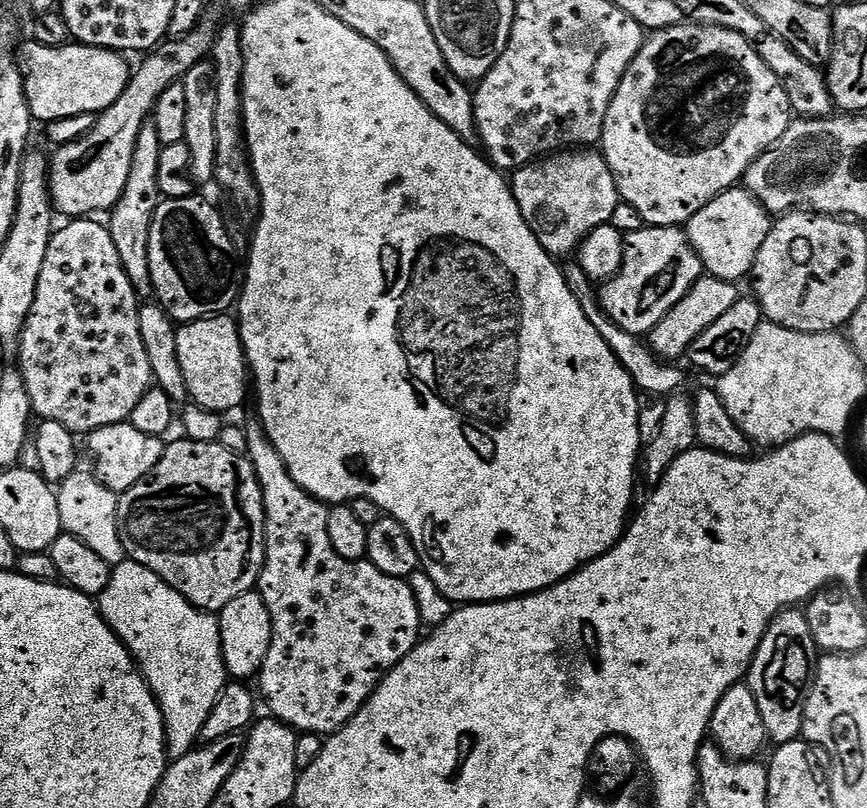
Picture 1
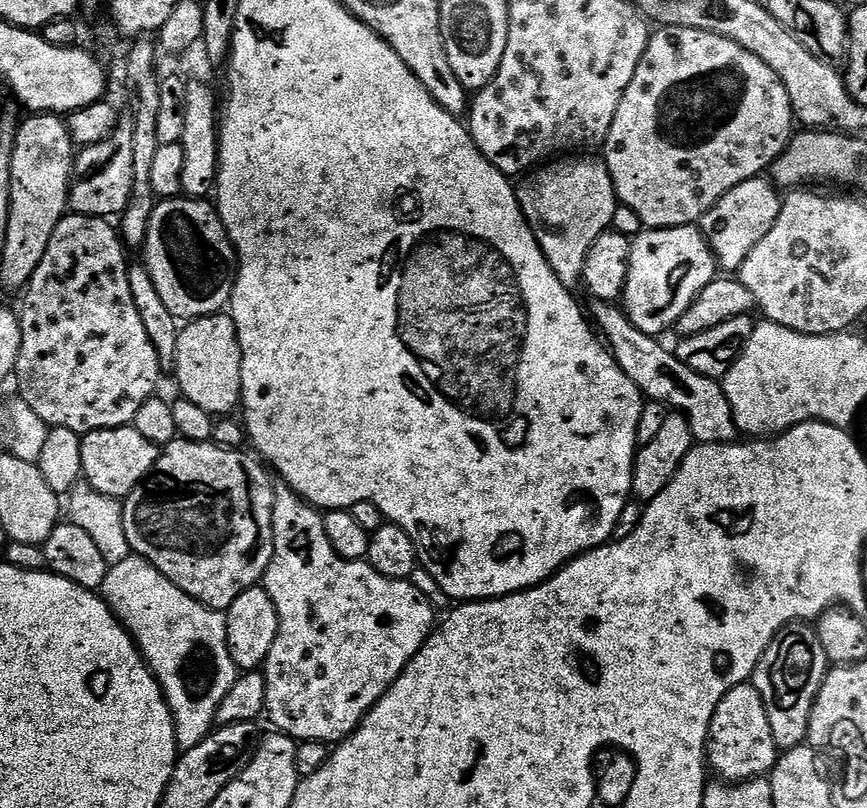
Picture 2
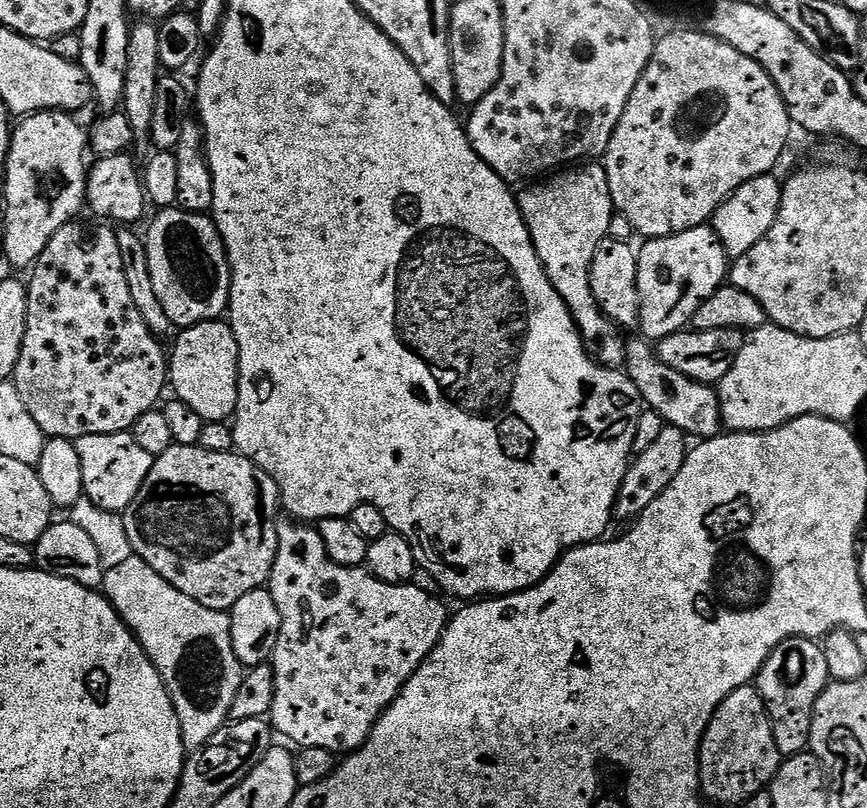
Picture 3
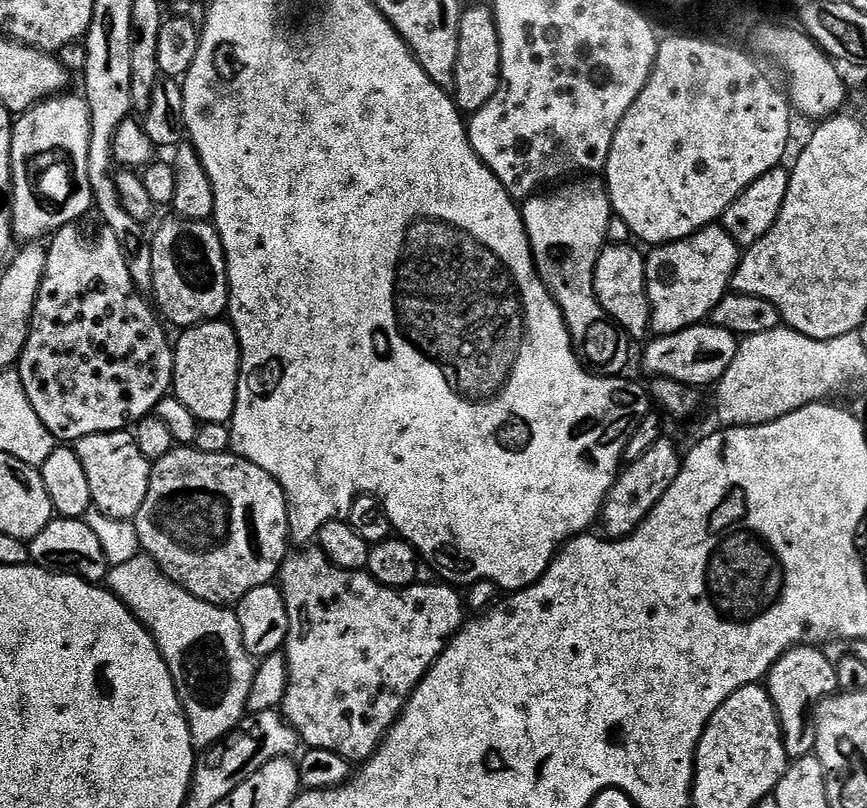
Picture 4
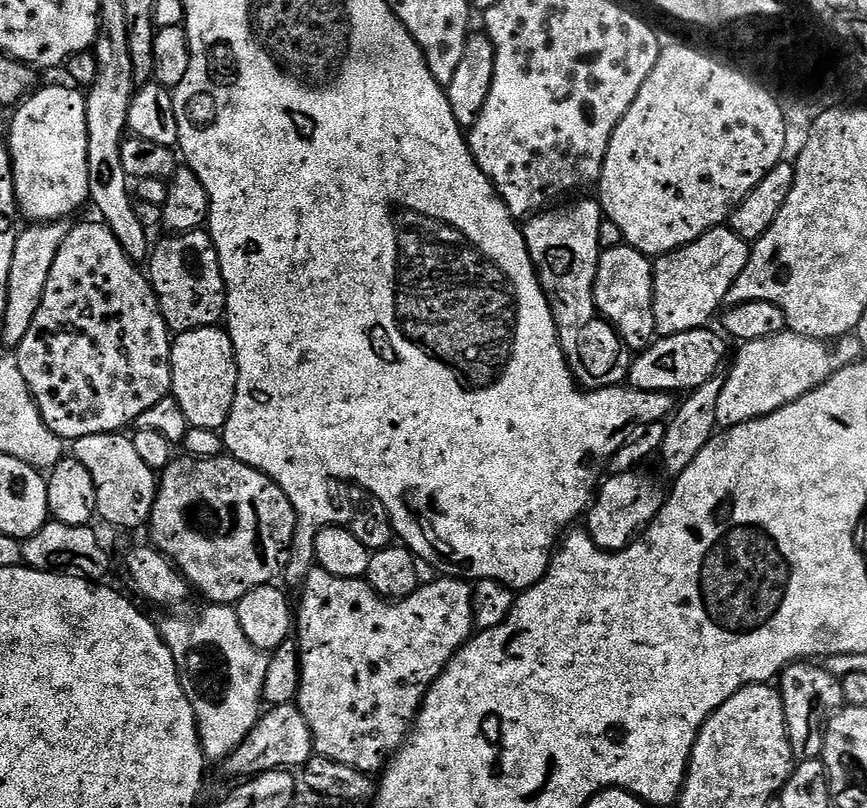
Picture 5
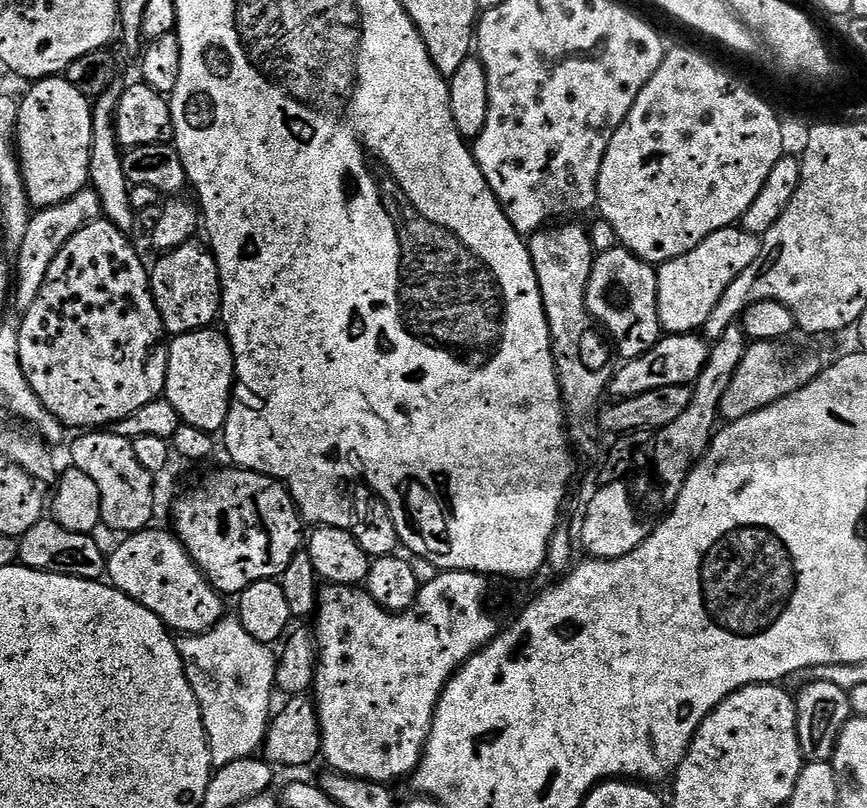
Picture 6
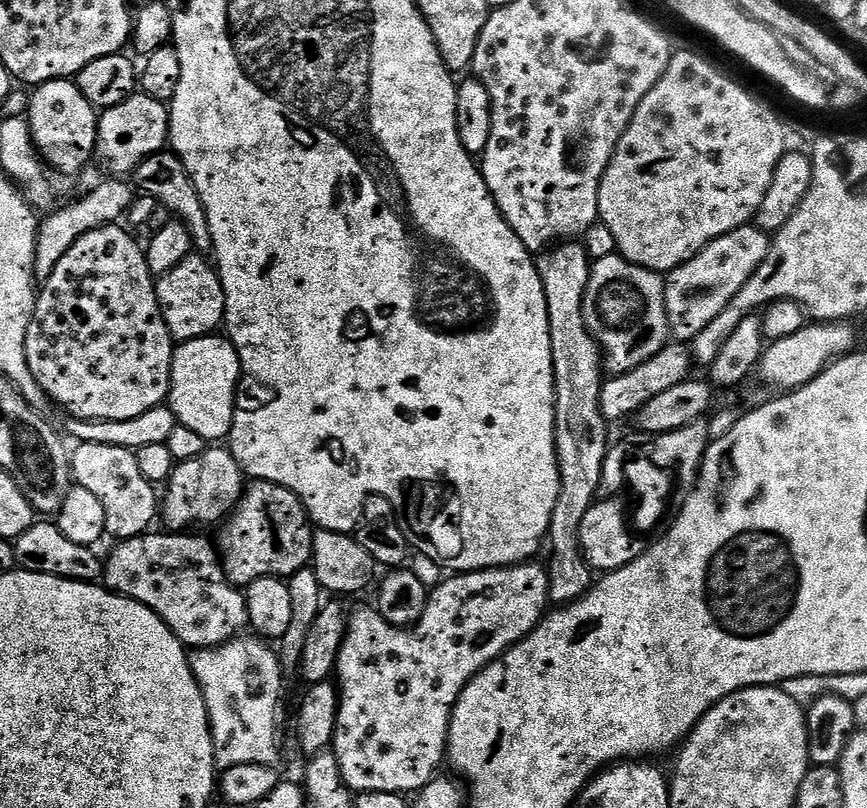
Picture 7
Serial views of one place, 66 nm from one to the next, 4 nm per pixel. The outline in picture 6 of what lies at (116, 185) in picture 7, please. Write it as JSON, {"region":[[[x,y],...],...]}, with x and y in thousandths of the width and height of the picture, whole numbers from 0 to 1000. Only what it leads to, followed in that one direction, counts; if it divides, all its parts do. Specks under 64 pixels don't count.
{"region":[[[103,230],[90,240],[82,243],[76,250],[63,252],[57,257],[47,257],[37,262],[35,280],[30,280],[30,295],[21,303],[23,312],[16,317],[16,376],[20,382],[33,381],[44,369],[44,359],[48,359],[48,349],[53,349],[53,334],[58,334],[58,324],[67,319],[67,309],[81,300],[90,285],[95,285],[107,272],[116,271],[115,246],[108,234]]]}

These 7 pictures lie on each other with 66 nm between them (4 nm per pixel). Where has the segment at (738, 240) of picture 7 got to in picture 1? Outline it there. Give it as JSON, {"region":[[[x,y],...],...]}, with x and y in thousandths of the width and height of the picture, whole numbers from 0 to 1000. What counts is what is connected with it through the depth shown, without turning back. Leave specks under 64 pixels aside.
{"region":[[[745,280],[735,287],[725,287],[720,295],[720,318],[715,337],[706,345],[696,348],[691,353],[690,365],[694,384],[709,399],[717,408],[727,413],[743,418],[752,410],[752,405],[805,349],[809,342],[813,340],[812,325],[805,319],[805,314],[796,304],[794,288],[788,281],[783,282],[754,282]]]}

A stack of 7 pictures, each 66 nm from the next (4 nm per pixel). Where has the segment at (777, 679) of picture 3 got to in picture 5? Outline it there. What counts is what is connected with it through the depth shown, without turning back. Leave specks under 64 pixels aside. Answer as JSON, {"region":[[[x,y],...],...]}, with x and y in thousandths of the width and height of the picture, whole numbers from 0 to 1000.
{"region":[[[941,819],[910,822],[897,838],[897,855],[902,874],[907,879],[907,899],[913,925],[913,934],[919,942],[945,941],[950,933],[950,905],[955,892],[975,875],[970,838],[955,832],[954,825]]]}

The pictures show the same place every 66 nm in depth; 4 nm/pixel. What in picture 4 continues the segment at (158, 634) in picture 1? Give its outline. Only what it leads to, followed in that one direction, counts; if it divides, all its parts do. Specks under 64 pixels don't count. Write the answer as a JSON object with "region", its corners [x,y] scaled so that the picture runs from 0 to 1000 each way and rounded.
{"region":[[[165,686],[151,691],[150,696],[126,702],[122,723],[157,761],[157,766],[163,767],[166,776],[174,782],[182,804],[189,811],[189,818],[191,824],[196,824],[205,864],[217,890],[221,918],[227,927],[245,925],[275,901],[286,881],[290,845],[293,844],[298,822],[279,795],[279,775],[275,775],[271,756],[263,750],[233,745],[224,740],[224,735],[194,717],[181,698]]]}

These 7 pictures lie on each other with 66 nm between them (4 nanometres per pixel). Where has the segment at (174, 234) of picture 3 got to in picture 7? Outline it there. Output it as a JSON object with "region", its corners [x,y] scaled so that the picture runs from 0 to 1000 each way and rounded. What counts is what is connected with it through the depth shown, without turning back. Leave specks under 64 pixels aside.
{"region":[[[234,316],[210,319],[201,334],[180,347],[180,368],[187,394],[196,408],[200,422],[211,423],[230,416],[246,415],[258,399],[258,360],[254,338]]]}

